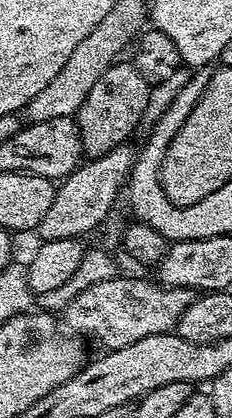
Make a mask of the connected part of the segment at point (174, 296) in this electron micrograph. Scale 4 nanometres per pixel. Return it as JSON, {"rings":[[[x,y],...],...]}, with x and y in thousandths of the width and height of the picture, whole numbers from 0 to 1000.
{"rings":[[[509,656],[470,672],[422,675],[358,701],[332,703],[280,730],[284,782],[310,797],[353,799],[379,816],[414,813],[444,837],[556,828],[573,818],[608,818],[608,809],[741,792],[780,751],[797,751],[806,734],[841,720],[845,701],[819,689],[724,689],[716,679],[651,670],[578,670],[565,660]]]}

